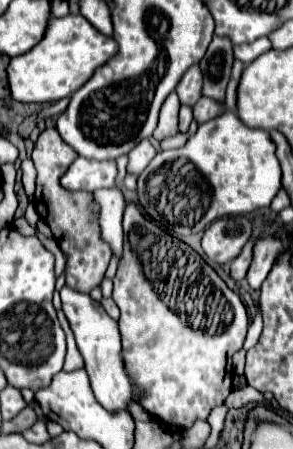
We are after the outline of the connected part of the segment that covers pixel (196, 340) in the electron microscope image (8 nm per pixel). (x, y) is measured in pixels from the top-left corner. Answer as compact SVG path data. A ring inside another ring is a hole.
M135 202L125 208L123 230L123 262L113 280L113 300L121 310L119 330L125 368L131 380L145 390L141 406L149 414L187 430L195 420L207 420L209 412L229 396L233 374L227 374L227 368L231 356L243 348L249 316L241 298L235 296L219 274L191 246L145 218ZM229 306L231 326L221 330L225 318L229 318Z

